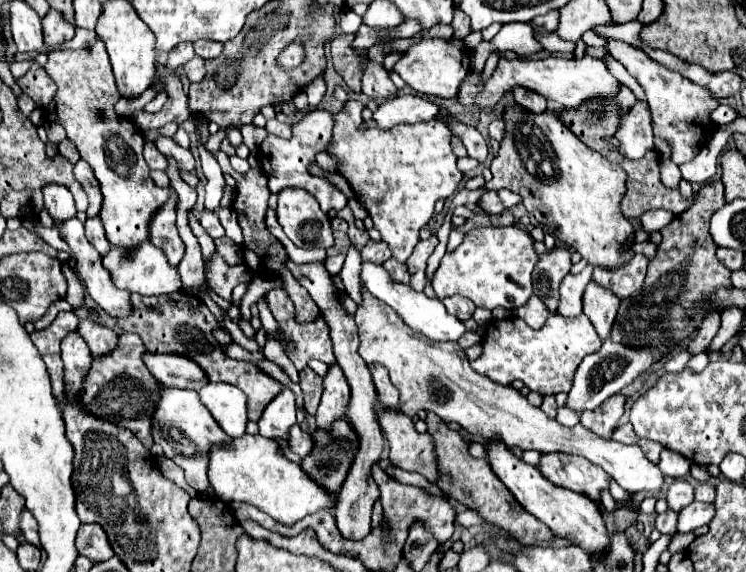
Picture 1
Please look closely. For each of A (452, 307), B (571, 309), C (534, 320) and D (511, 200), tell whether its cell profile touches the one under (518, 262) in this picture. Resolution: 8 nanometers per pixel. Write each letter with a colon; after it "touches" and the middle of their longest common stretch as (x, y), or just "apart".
A: touches (463, 296)
B: apart
C: touches (524, 304)
D: apart

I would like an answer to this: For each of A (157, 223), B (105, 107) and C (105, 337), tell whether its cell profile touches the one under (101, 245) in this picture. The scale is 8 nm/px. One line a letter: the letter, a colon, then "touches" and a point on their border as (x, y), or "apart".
A: apart
B: touches (105, 231)
C: apart

